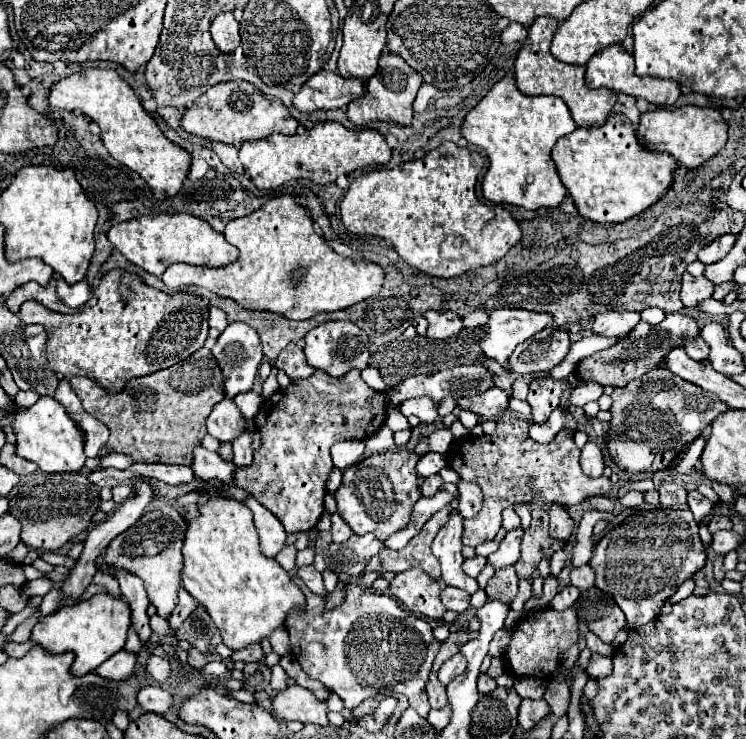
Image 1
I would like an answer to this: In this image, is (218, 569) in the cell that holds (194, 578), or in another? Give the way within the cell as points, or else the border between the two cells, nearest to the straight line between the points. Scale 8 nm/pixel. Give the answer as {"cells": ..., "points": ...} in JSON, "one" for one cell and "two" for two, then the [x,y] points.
{"cells":"one","points":[[206,573]]}

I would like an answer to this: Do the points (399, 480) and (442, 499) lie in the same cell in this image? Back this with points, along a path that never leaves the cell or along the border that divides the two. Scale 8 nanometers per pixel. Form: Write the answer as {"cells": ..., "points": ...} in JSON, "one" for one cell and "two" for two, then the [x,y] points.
{"cells":"two","points":[[383,542],[386,537],[392,536],[396,534],[396,531],[406,528],[406,525],[410,522],[414,505],[423,496]]}

